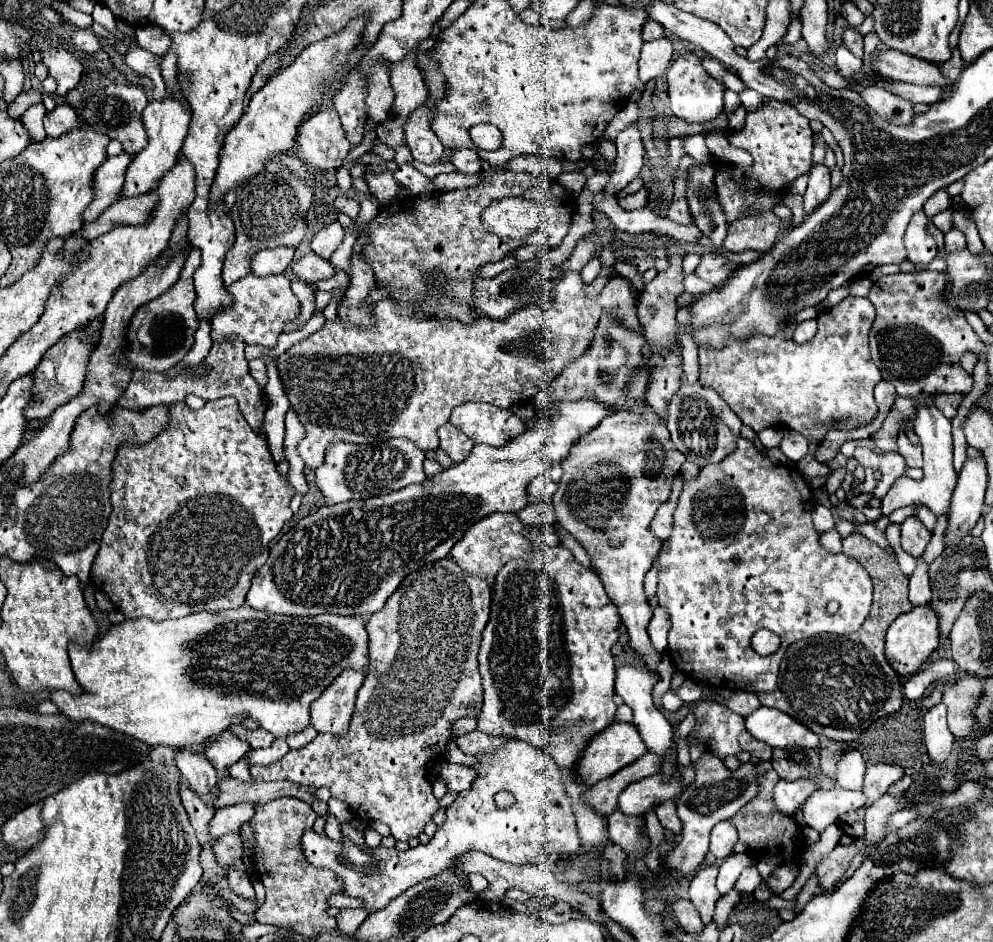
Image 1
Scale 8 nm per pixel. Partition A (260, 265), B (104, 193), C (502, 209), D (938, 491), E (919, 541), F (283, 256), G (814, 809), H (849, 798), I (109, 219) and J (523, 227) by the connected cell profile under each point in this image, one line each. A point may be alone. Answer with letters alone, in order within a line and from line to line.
A F
B
C J
D
E
G H
I

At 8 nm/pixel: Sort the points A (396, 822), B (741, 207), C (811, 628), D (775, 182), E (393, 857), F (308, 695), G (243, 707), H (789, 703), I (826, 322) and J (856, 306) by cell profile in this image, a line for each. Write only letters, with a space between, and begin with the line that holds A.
A
B D
C
E
F G
H
I J

